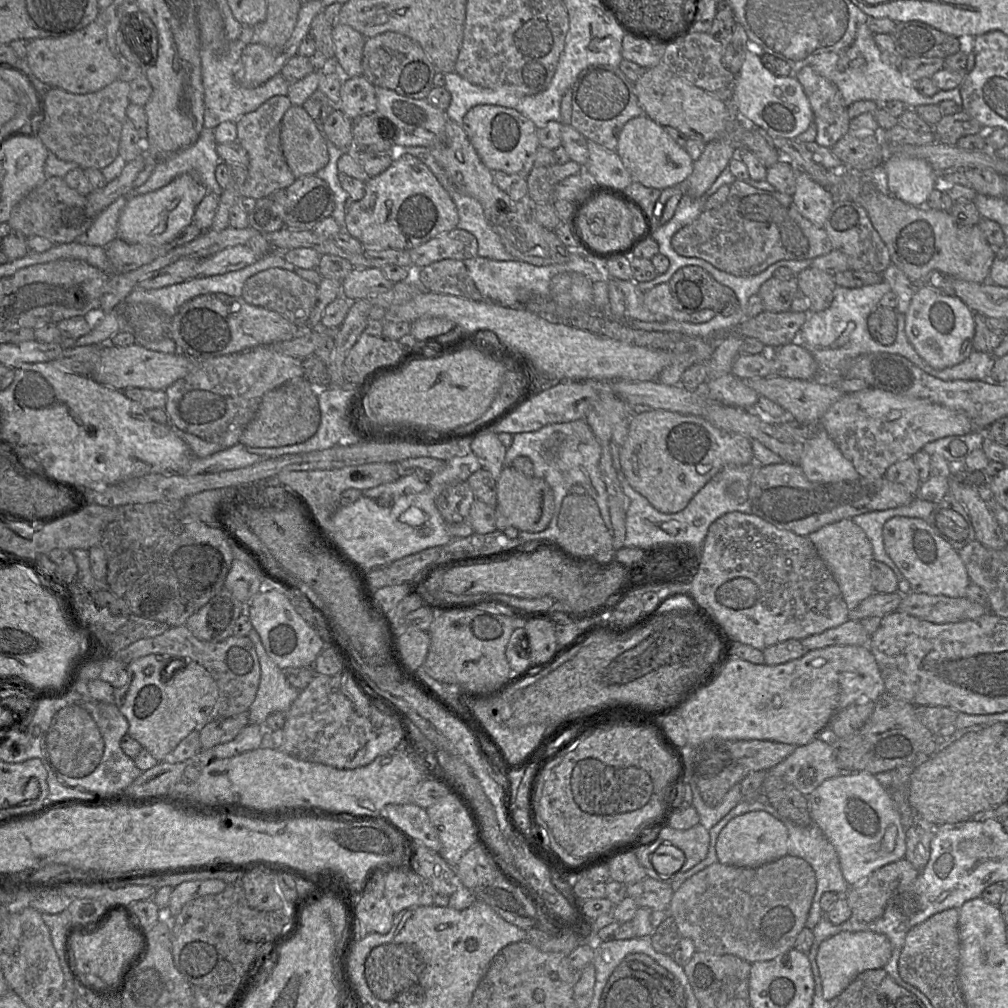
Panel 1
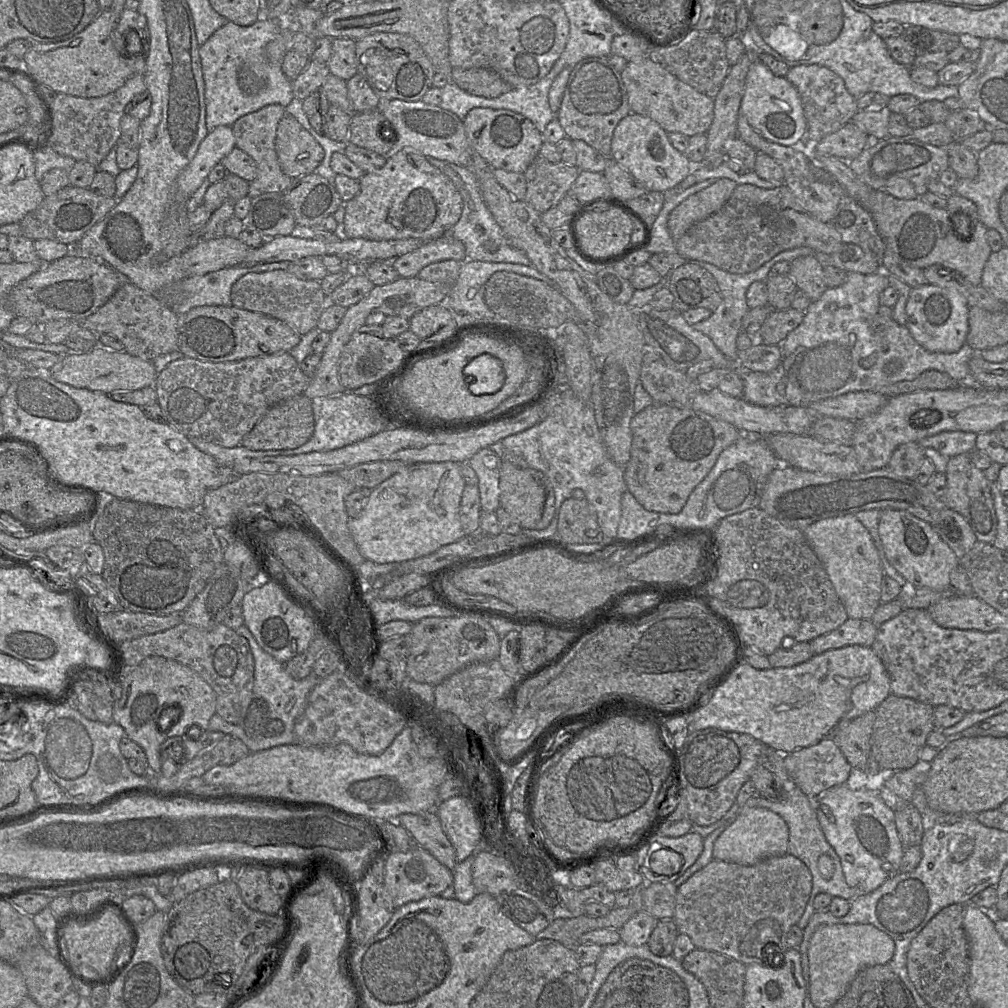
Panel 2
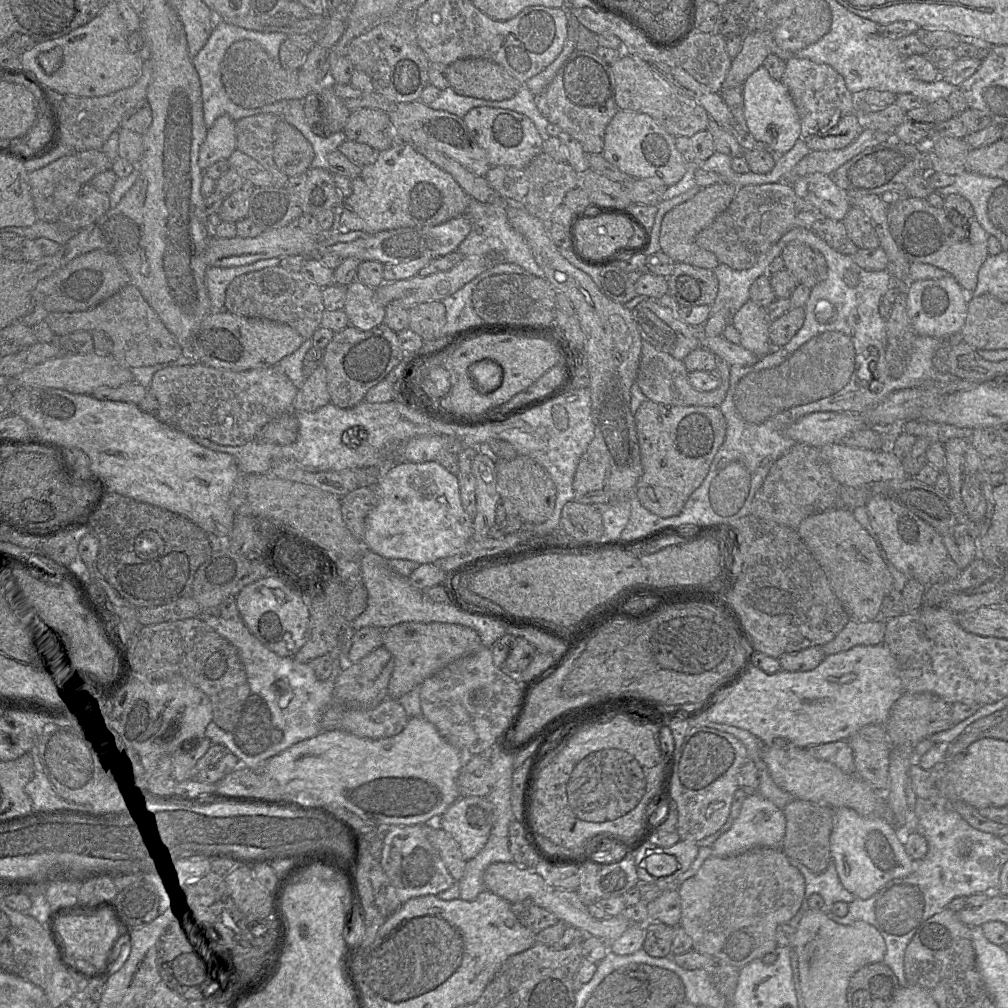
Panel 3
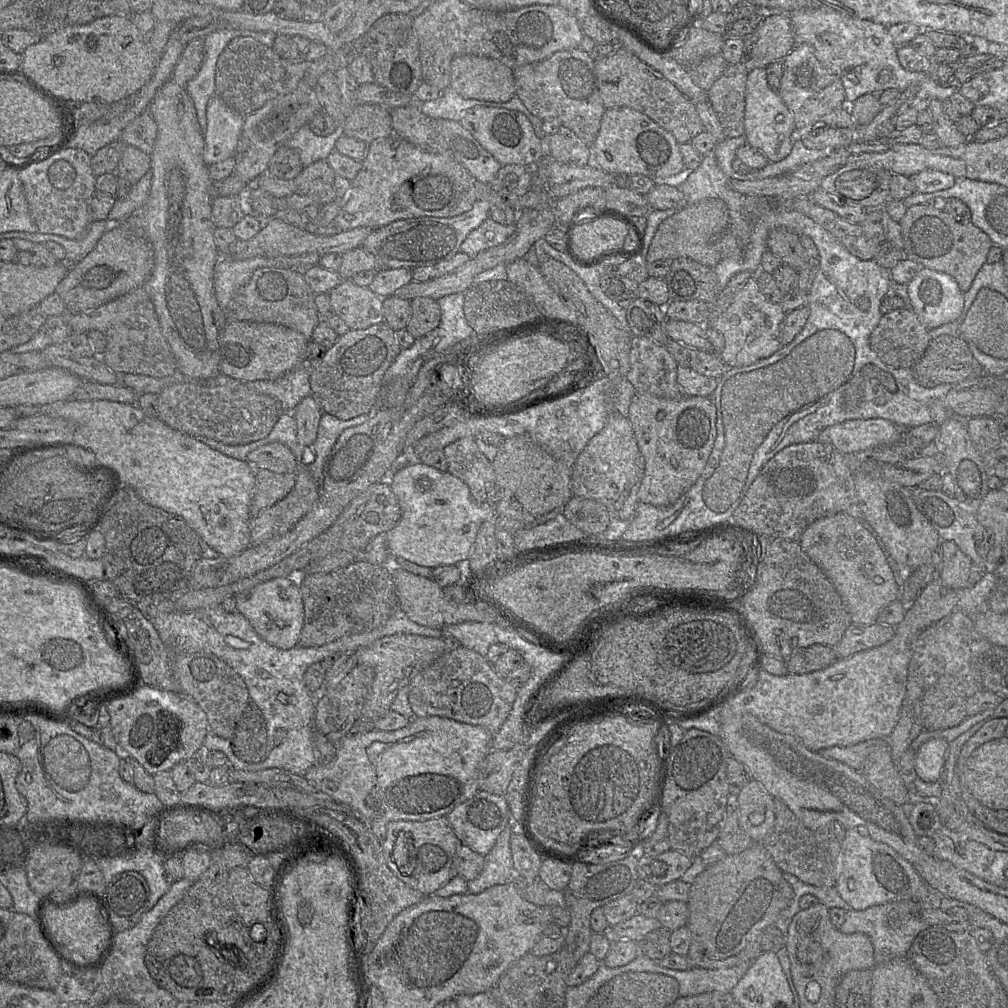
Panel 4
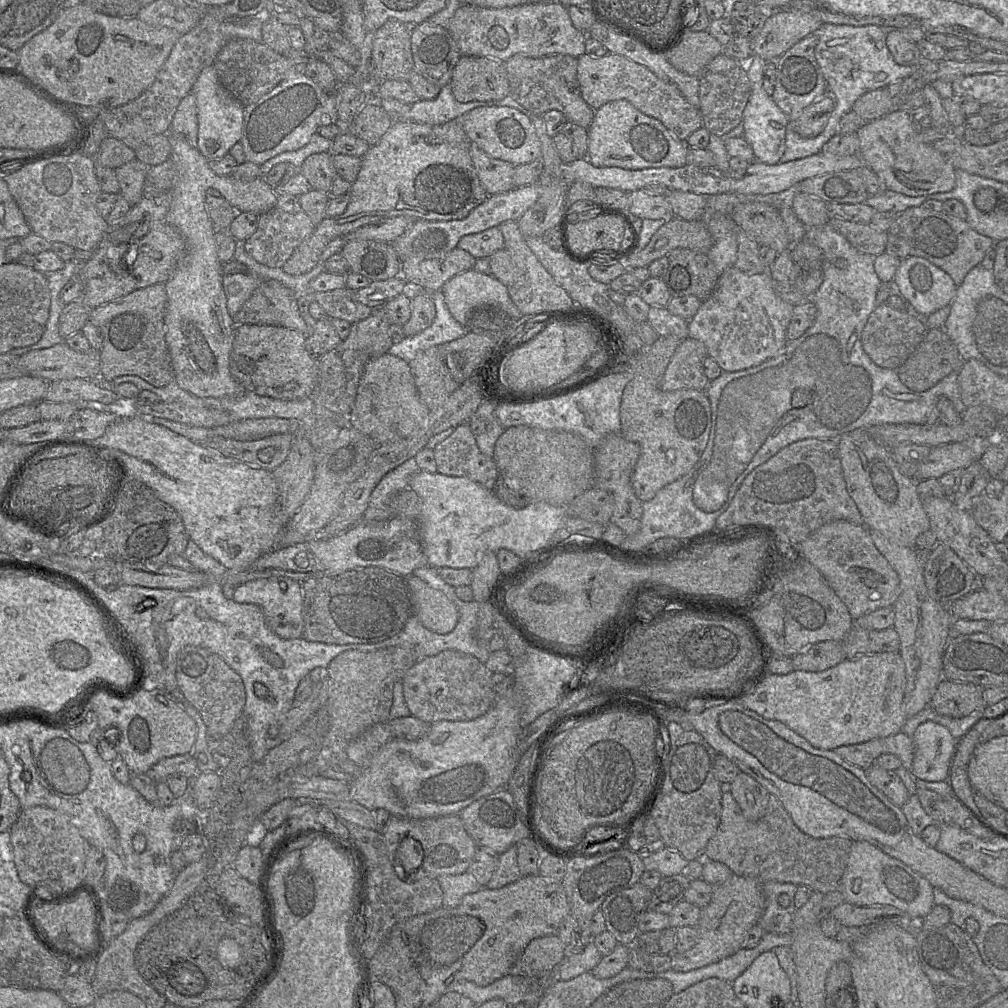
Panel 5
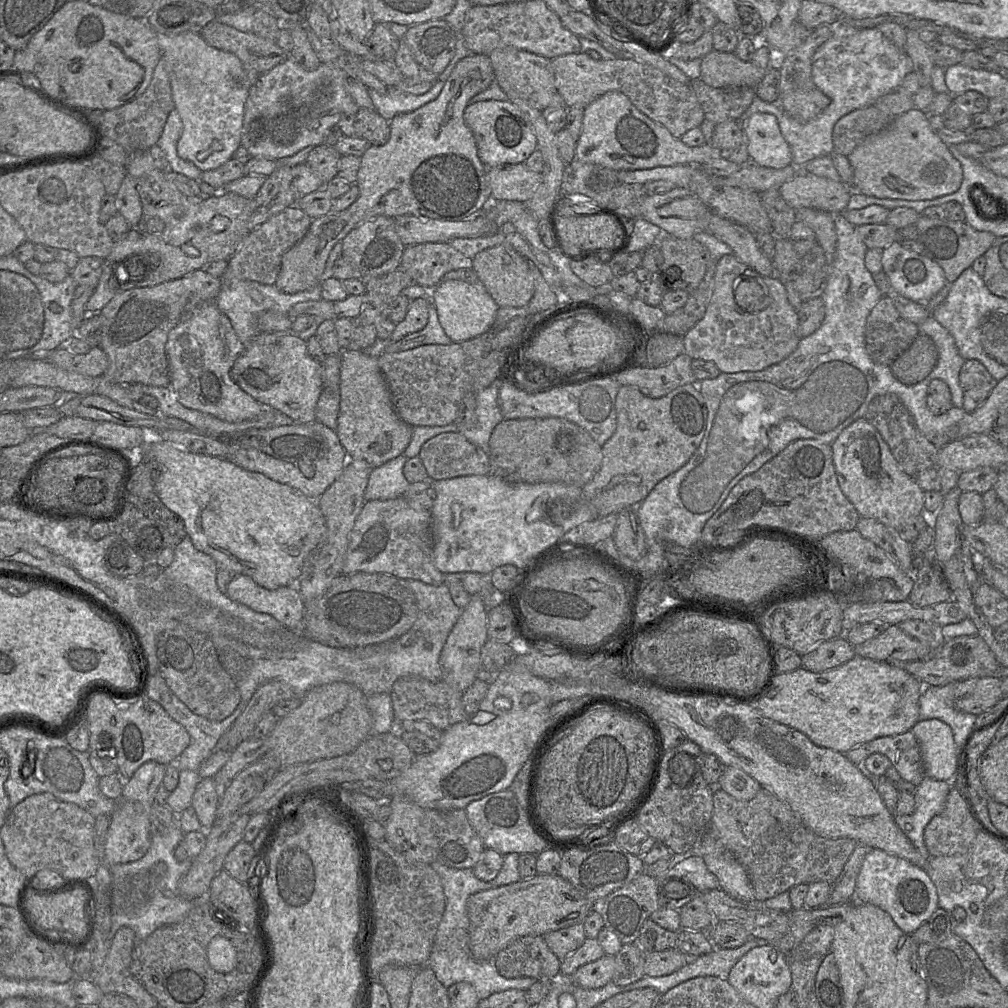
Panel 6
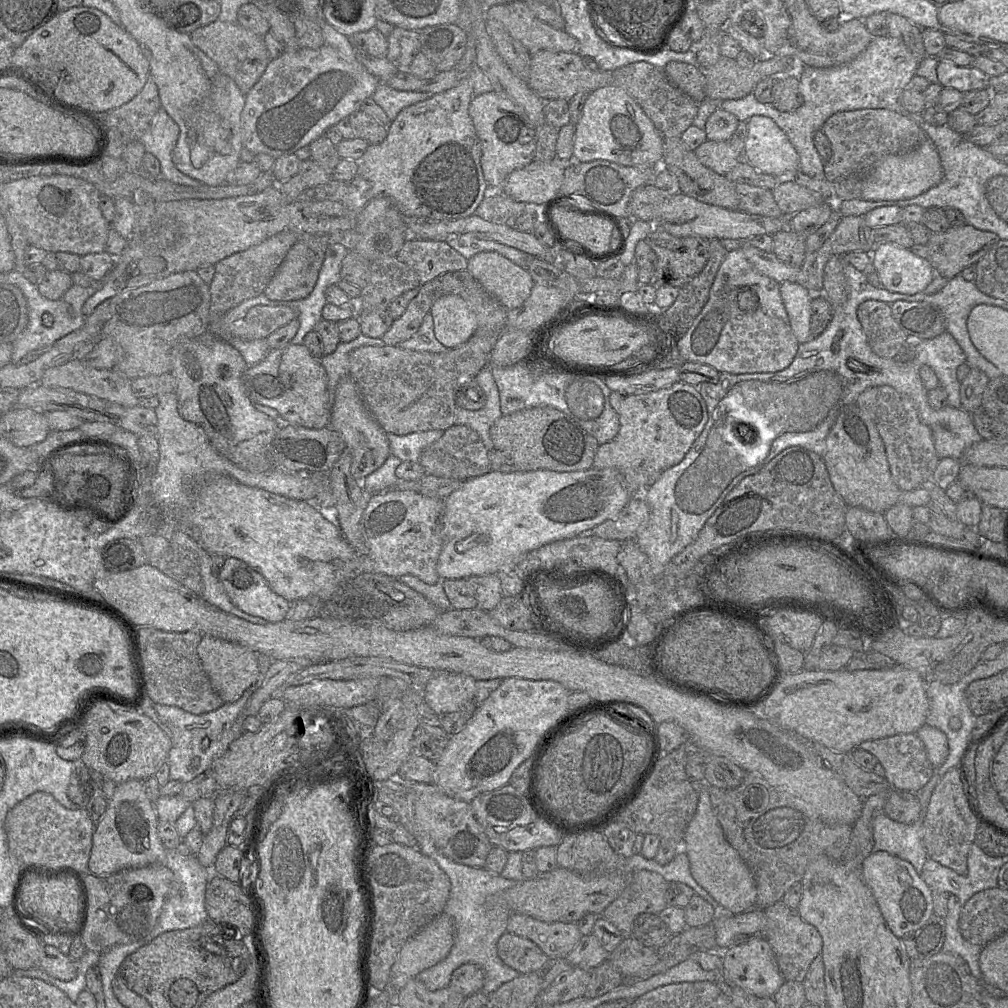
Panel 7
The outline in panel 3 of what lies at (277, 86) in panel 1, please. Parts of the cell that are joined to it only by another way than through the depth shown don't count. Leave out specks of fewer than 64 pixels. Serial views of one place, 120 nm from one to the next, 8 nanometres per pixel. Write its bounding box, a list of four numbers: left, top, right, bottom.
[192,21,288,129]

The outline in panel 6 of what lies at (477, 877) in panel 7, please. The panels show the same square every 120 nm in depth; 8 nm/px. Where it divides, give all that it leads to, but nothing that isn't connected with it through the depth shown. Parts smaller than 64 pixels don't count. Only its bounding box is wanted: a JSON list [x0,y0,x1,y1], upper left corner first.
[426,862,537,1000]

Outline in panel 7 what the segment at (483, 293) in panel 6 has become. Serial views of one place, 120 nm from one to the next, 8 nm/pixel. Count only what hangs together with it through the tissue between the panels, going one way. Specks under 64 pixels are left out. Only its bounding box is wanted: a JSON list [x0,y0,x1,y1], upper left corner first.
[430,294,477,349]

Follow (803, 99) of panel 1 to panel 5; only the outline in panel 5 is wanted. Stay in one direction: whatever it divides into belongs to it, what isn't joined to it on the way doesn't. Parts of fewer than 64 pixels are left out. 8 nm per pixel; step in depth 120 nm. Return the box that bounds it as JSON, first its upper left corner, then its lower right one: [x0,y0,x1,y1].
[740,55,789,165]

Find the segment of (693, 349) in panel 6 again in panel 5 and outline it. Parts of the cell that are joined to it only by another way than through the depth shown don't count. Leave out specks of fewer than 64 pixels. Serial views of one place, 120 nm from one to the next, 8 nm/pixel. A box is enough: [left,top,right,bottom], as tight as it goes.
[688,266,794,372]

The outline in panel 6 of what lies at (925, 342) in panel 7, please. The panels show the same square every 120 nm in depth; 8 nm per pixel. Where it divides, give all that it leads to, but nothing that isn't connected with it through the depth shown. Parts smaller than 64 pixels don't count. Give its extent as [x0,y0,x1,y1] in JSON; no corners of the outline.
[917,316,965,406]

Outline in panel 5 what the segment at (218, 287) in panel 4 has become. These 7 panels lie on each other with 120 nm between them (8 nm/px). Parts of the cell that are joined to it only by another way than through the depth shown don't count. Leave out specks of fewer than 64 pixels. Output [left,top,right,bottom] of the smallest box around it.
[222,273,261,319]

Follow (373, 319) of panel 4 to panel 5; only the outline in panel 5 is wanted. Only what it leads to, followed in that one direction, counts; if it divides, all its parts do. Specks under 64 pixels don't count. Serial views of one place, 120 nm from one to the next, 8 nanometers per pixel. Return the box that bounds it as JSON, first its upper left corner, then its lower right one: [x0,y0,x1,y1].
[313,288,374,324]

